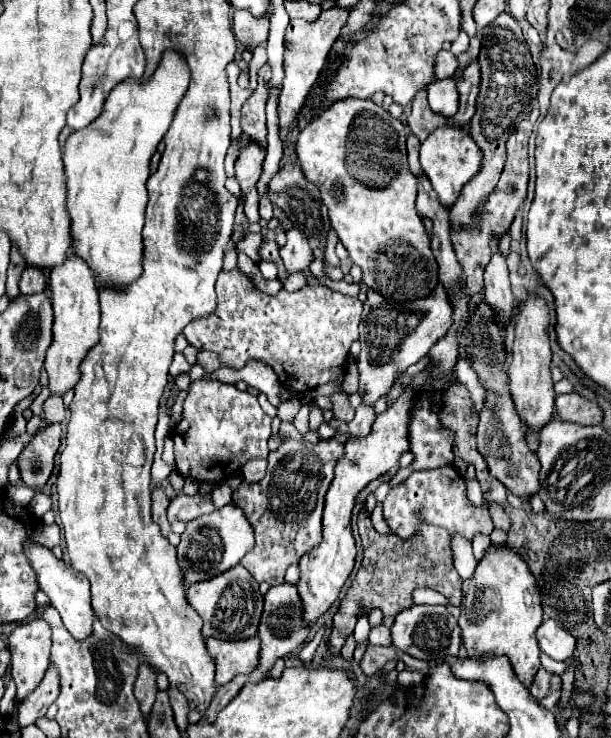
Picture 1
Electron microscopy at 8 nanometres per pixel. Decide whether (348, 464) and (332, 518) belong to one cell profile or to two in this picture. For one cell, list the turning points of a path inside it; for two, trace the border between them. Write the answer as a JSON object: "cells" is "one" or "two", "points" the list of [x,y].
{"cells":"one","points":[[340,494]]}

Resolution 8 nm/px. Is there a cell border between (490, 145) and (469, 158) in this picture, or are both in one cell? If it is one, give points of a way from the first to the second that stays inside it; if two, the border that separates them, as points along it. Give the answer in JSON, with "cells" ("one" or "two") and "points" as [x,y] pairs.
{"cells":"two","points":[[459,197],[465,183],[468,183],[479,172],[480,164],[483,160],[483,152],[480,152],[479,146],[475,143],[467,128]]}

